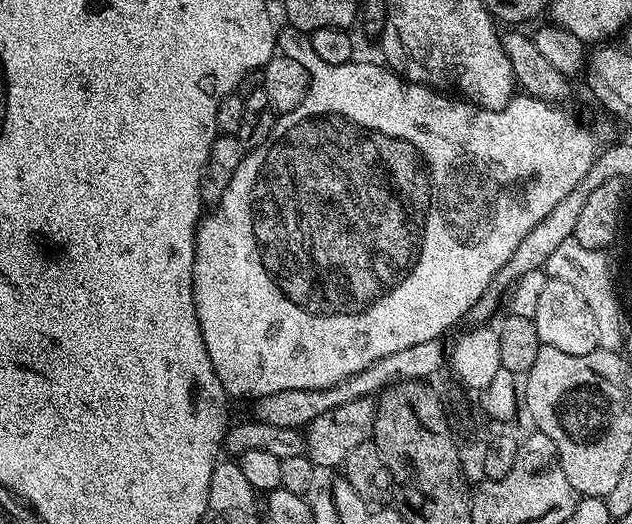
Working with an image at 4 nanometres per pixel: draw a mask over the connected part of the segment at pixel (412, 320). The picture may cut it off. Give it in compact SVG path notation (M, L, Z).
M285 30L286 32L277 33L276 48L281 55L294 56L296 62L304 66L304 70L310 73L310 90L300 106L296 106L294 112L285 113L284 118L279 119L276 124L276 134L271 134L260 146L256 146L247 151L246 159L240 162L238 175L232 178L230 190L224 194L221 205L213 209L214 216L207 215L204 222L199 223L198 234L196 237L196 303L198 306L198 321L204 330L206 338L206 349L208 358L214 360L216 374L222 377L222 389L228 394L242 392L246 384L254 380L254 384L259 388L259 393L278 392L282 390L316 390L325 388L340 382L343 377L360 374L365 367L373 364L374 360L384 358L386 355L396 352L404 347L402 335L406 332L406 340L409 343L428 342L434 338L445 337L446 328L454 324L454 320L461 318L462 314L469 313L473 305L482 294L484 294L488 282L494 279L494 273L500 270L502 264L508 262L510 255L515 253L518 240L524 238L526 232L532 230L534 224L540 222L543 216L549 213L550 208L556 206L558 200L564 198L566 192L572 190L574 184L580 182L582 175L588 172L591 161L597 159L600 153L600 145L594 136L586 128L581 128L574 121L574 116L570 112L558 112L557 103L545 103L527 94L515 95L499 112L480 110L476 104L469 102L458 102L454 104L455 97L450 94L439 94L435 89L425 86L408 86L407 81L399 77L393 70L382 72L383 65L378 64L358 64L351 62L344 66L328 66L320 58L316 58L316 50L310 48L309 39L304 38L303 33L297 30Z

